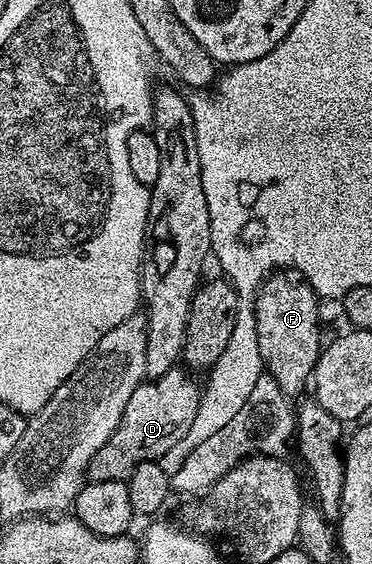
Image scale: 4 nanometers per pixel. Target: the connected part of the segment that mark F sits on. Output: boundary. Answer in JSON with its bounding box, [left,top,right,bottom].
[254,269,324,397]

